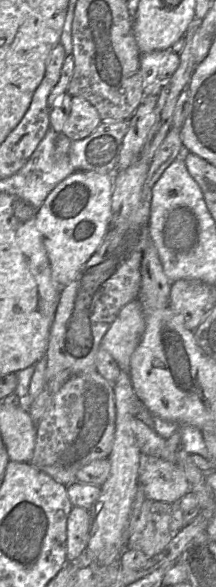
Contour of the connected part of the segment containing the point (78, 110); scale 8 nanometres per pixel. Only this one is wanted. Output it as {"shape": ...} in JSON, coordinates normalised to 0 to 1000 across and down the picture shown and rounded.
{"shape":[[[338,164],[329,191],[287,225],[319,237],[370,239],[412,232],[472,208],[444,184],[375,164]]]}

